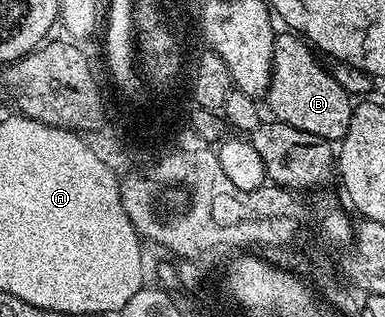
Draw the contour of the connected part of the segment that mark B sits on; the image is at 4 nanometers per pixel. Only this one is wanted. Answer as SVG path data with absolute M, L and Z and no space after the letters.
M279 32L274 39L270 86L264 101L274 112L271 113L273 120L288 123L288 127L296 127L302 133L338 143L348 131L352 97L344 91L344 87L340 87L340 83L336 83L336 79L332 79L325 64L317 59L315 50L299 34Z

